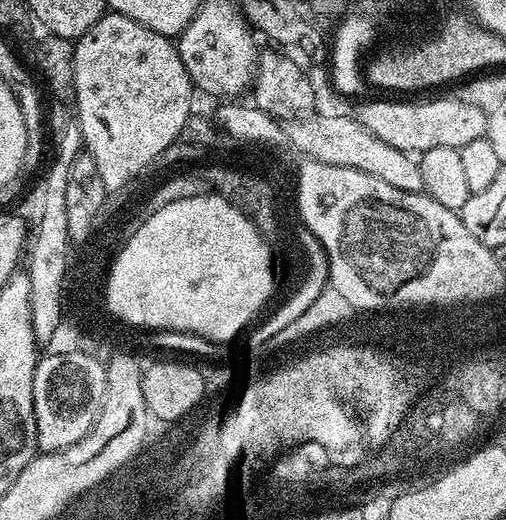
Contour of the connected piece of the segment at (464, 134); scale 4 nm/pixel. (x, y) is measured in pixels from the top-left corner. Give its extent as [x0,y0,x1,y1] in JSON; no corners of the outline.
[354,97,487,153]

